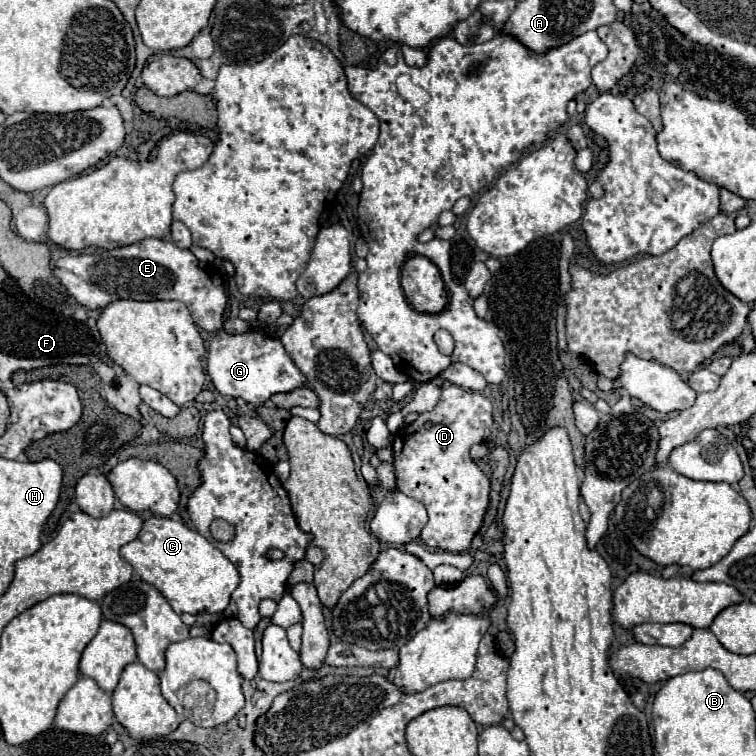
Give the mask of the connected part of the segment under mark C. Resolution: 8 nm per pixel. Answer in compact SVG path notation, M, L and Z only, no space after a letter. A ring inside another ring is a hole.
M147 518L139 536L121 548L121 556L153 588L157 588L177 614L223 612L239 584L239 572L207 538L183 522L169 518Z

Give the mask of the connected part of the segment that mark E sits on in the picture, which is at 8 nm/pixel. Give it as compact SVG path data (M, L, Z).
M147 238L99 254L63 256L55 264L55 276L67 292L89 310L103 310L113 300L177 300L189 308L193 322L201 330L217 332L223 326L227 294L221 274L215 268L209 268L209 272L205 268L193 252L181 250L169 240Z

